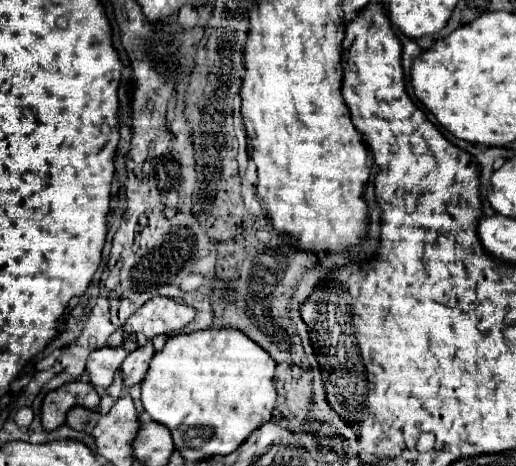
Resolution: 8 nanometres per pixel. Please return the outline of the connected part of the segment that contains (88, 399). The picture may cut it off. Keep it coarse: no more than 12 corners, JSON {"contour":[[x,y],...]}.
{"contour":[[68,382],[44,396],[42,428],[64,424],[70,408],[96,410],[100,396],[88,382]]}

